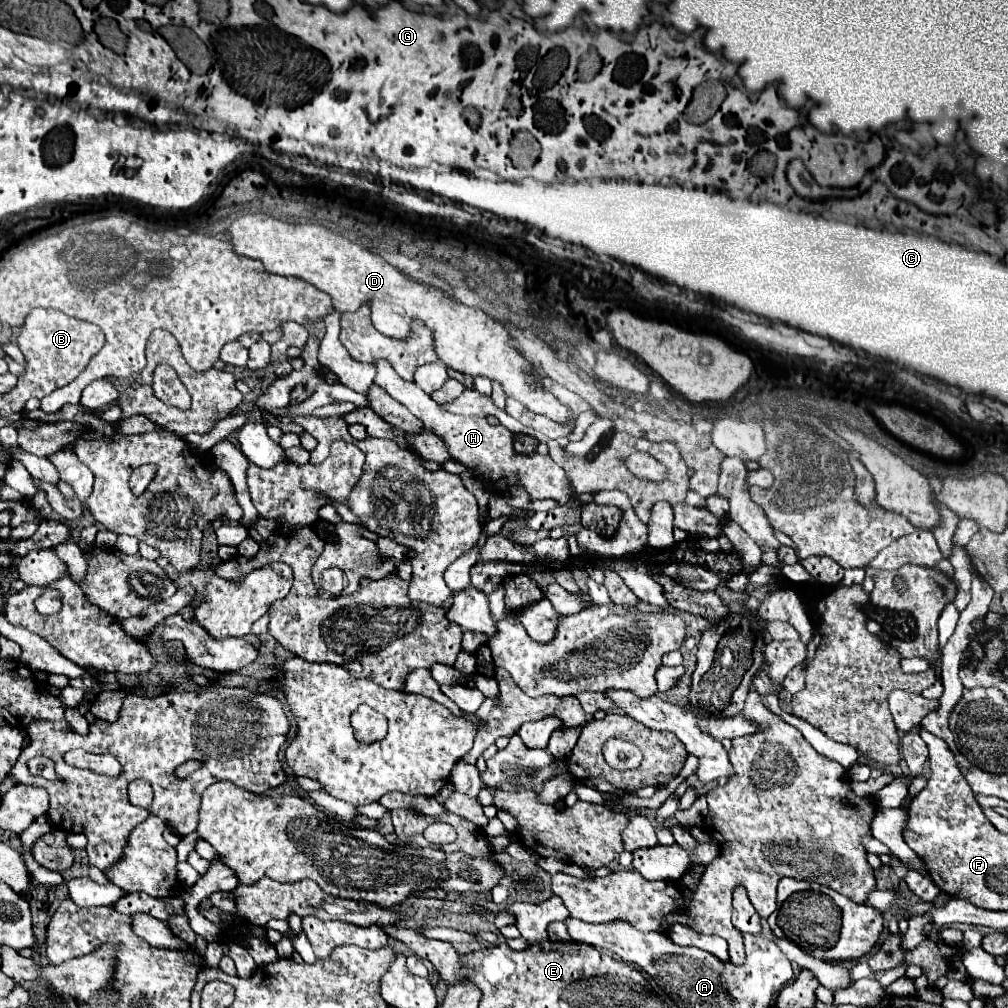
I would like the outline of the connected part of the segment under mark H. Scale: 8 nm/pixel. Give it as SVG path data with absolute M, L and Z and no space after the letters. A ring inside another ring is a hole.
M375 360L373 364L377 368L375 384L379 388L383 388L385 392L389 392L389 396L393 396L393 400L403 404L409 412L413 412L425 424L427 430L437 434L445 442L447 452L453 460L463 462L463 464L475 464L477 466L475 472L483 476L489 490L507 490L509 486L519 484L519 486L527 488L531 500L571 498L571 494L573 494L571 480L565 476L565 470L559 464L555 464L549 456L541 456L537 452L535 454L517 454L513 450L513 432L509 432L501 424L491 426L485 418L453 414L453 412L445 410L443 406L439 406L437 402L433 402L431 396L425 394L415 384L401 380L387 360Z

